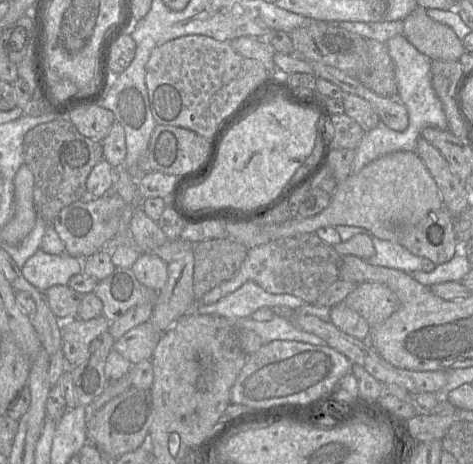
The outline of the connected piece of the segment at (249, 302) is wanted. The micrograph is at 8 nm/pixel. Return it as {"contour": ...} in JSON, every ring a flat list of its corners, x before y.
{"contour":[[248,281,239,289,212,304,199,304,196,313,219,315,227,319,250,317,263,307,287,307,298,310,306,304,301,298,290,294,271,294,258,284]]}

